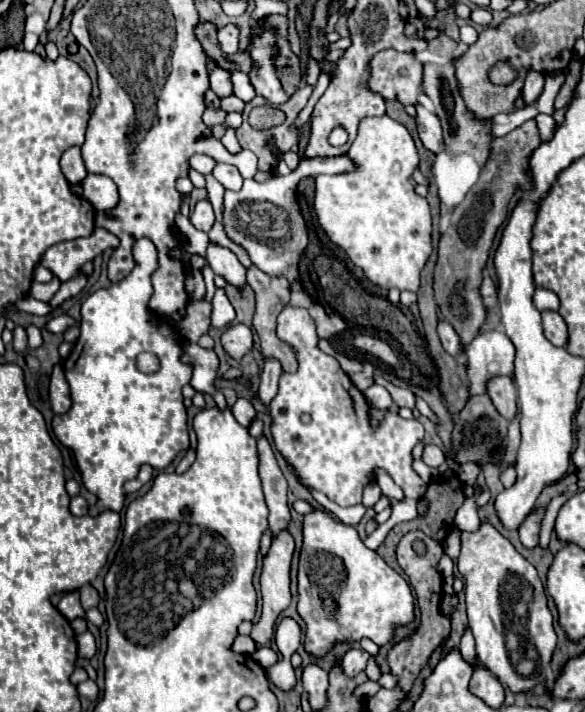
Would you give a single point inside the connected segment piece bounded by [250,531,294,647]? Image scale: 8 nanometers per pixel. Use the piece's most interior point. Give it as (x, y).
(275, 580)

